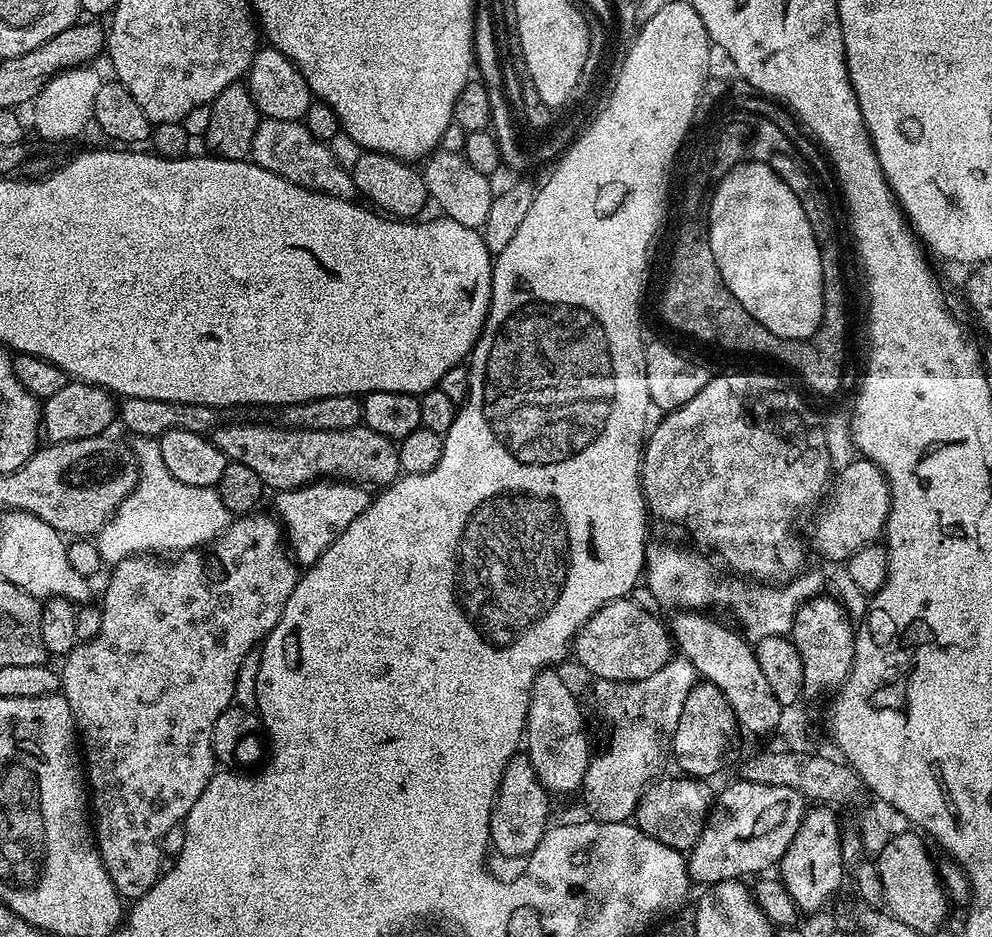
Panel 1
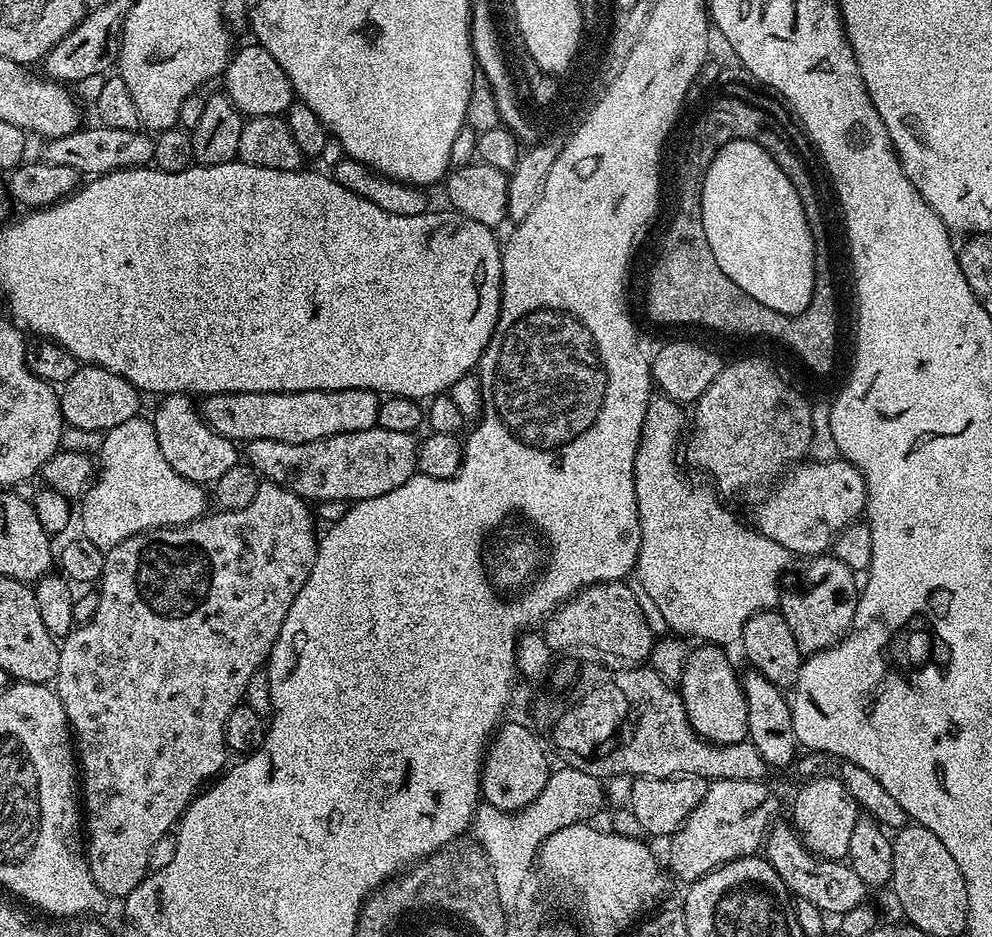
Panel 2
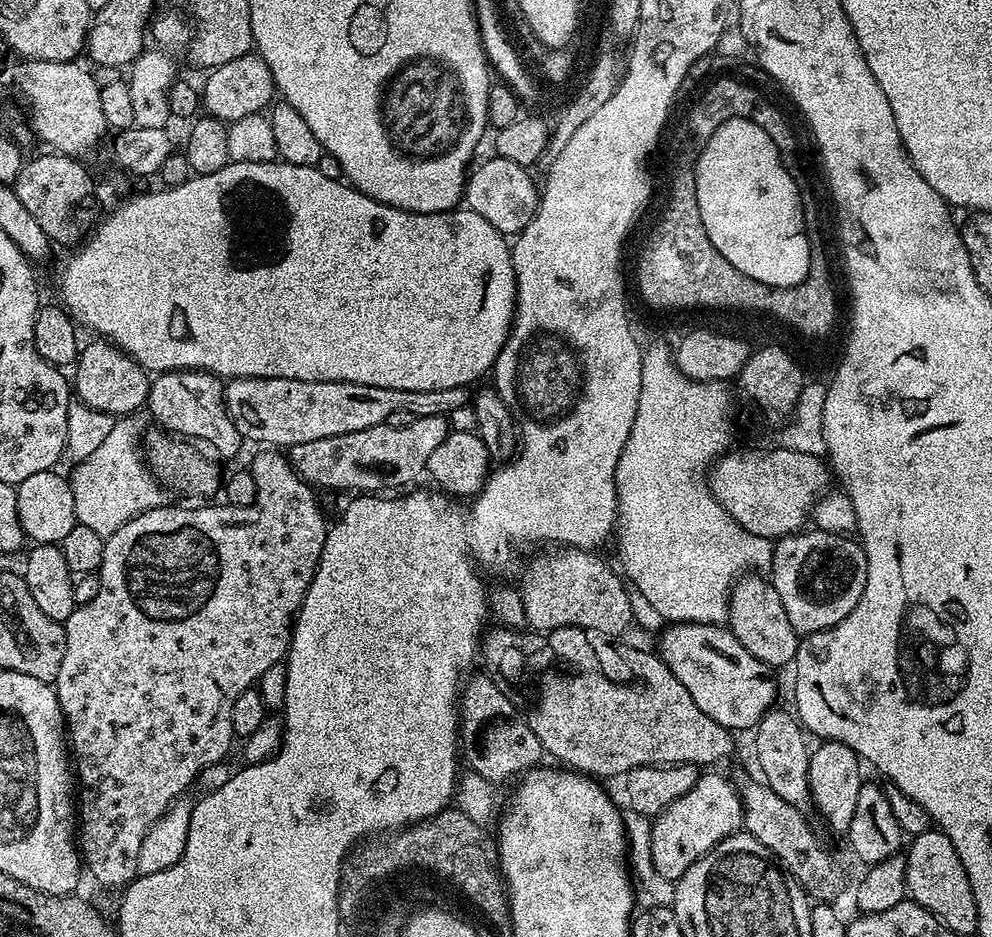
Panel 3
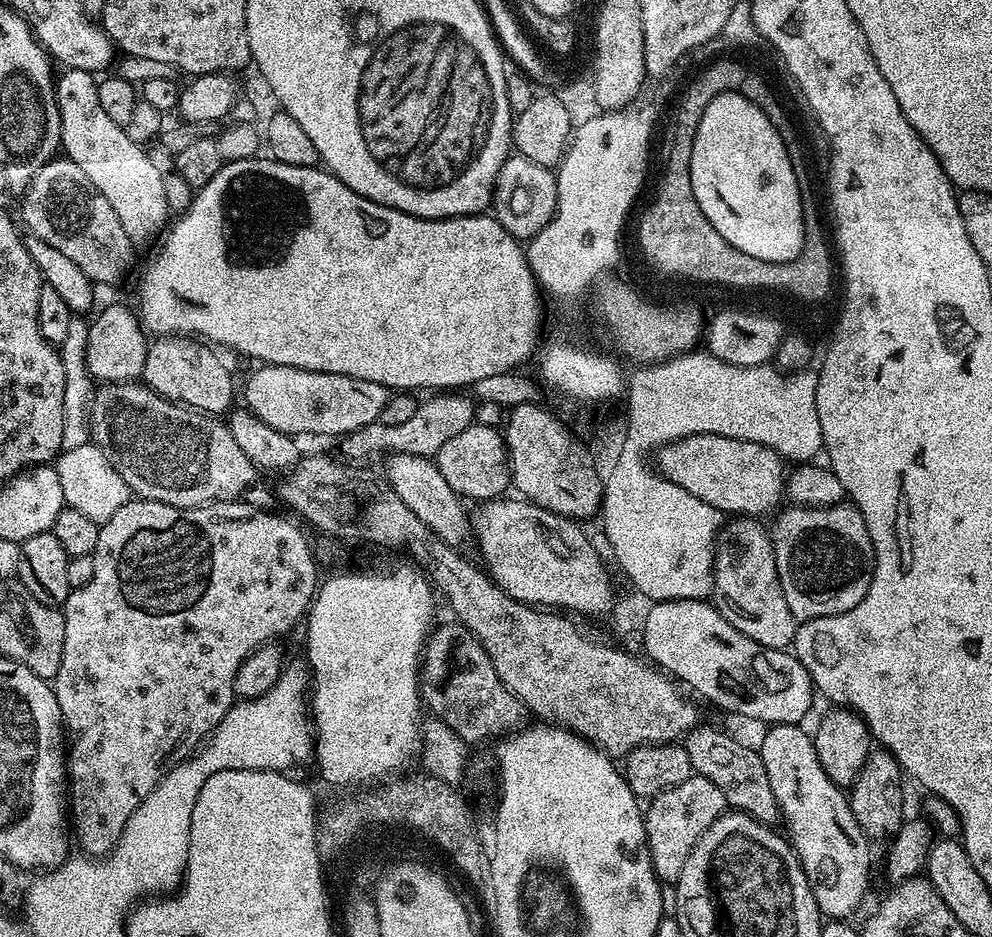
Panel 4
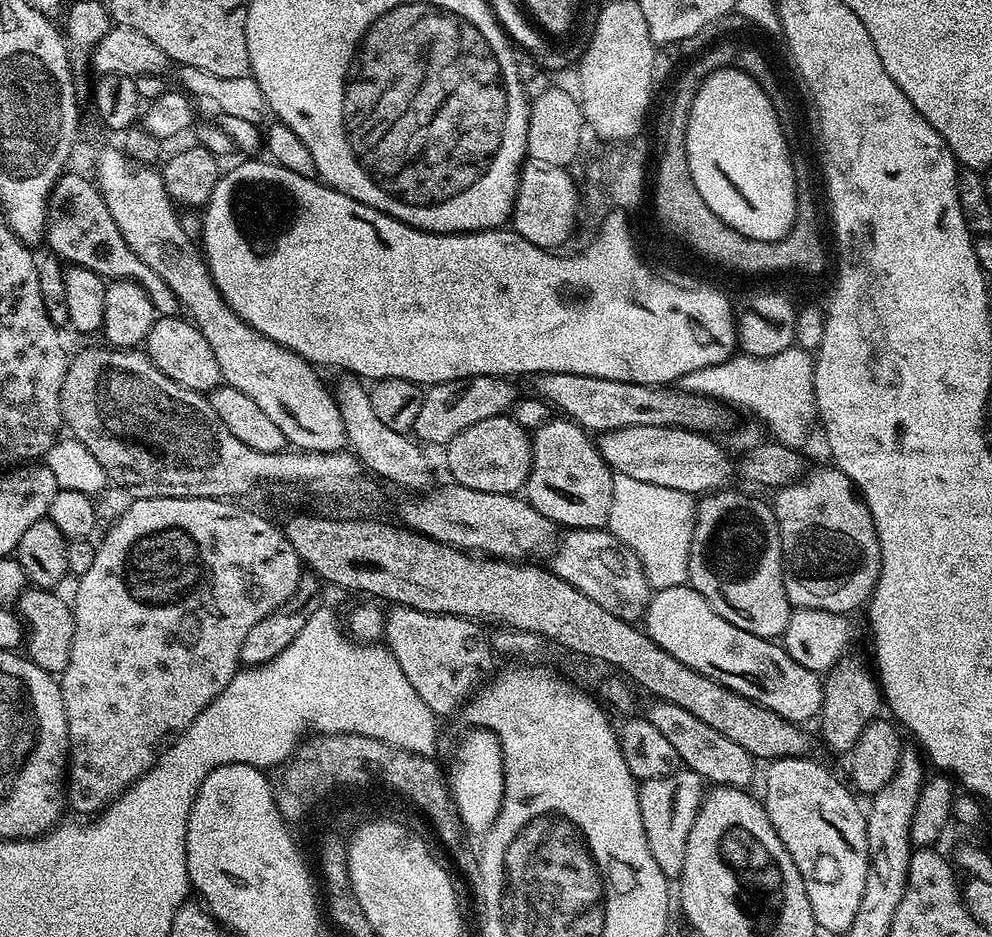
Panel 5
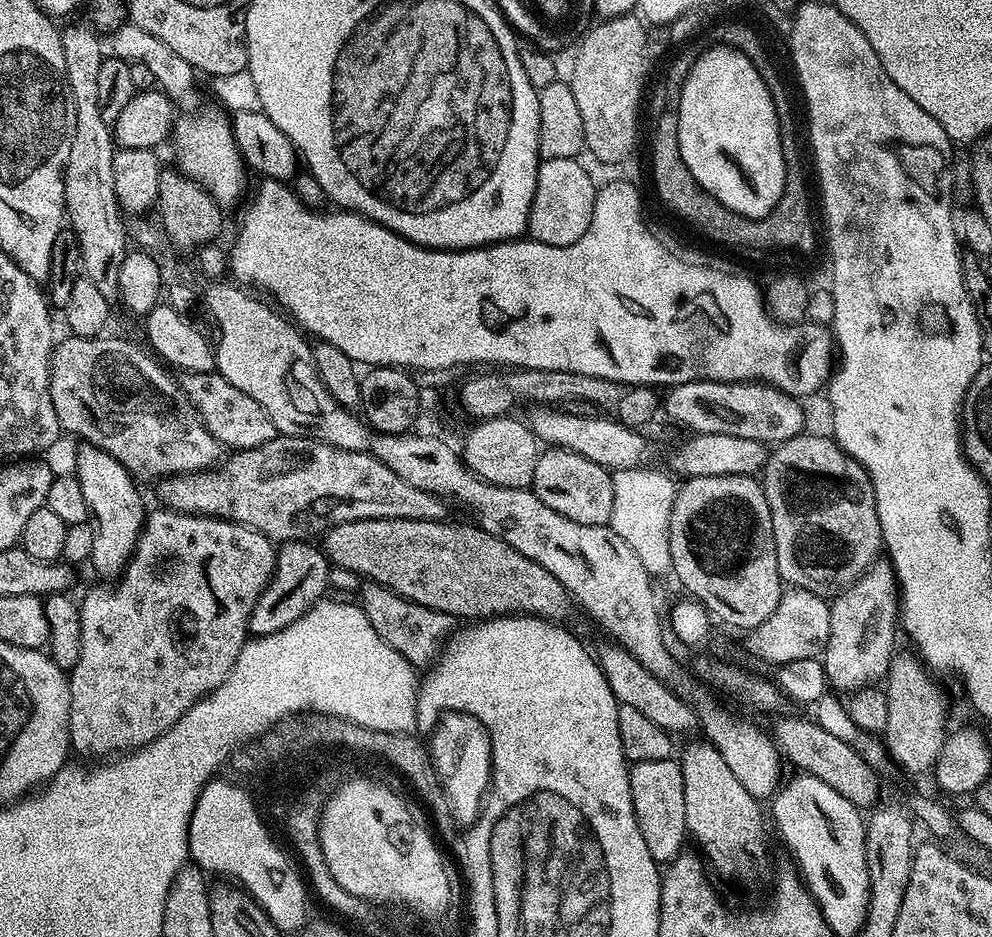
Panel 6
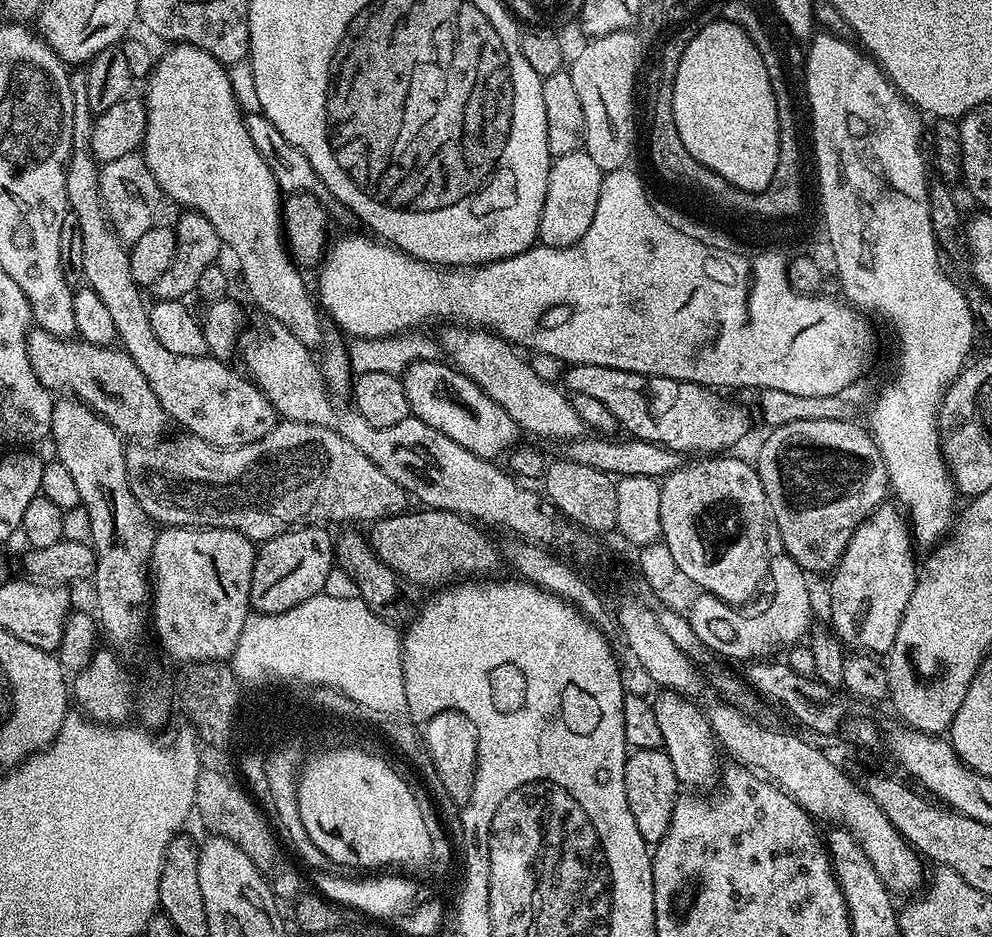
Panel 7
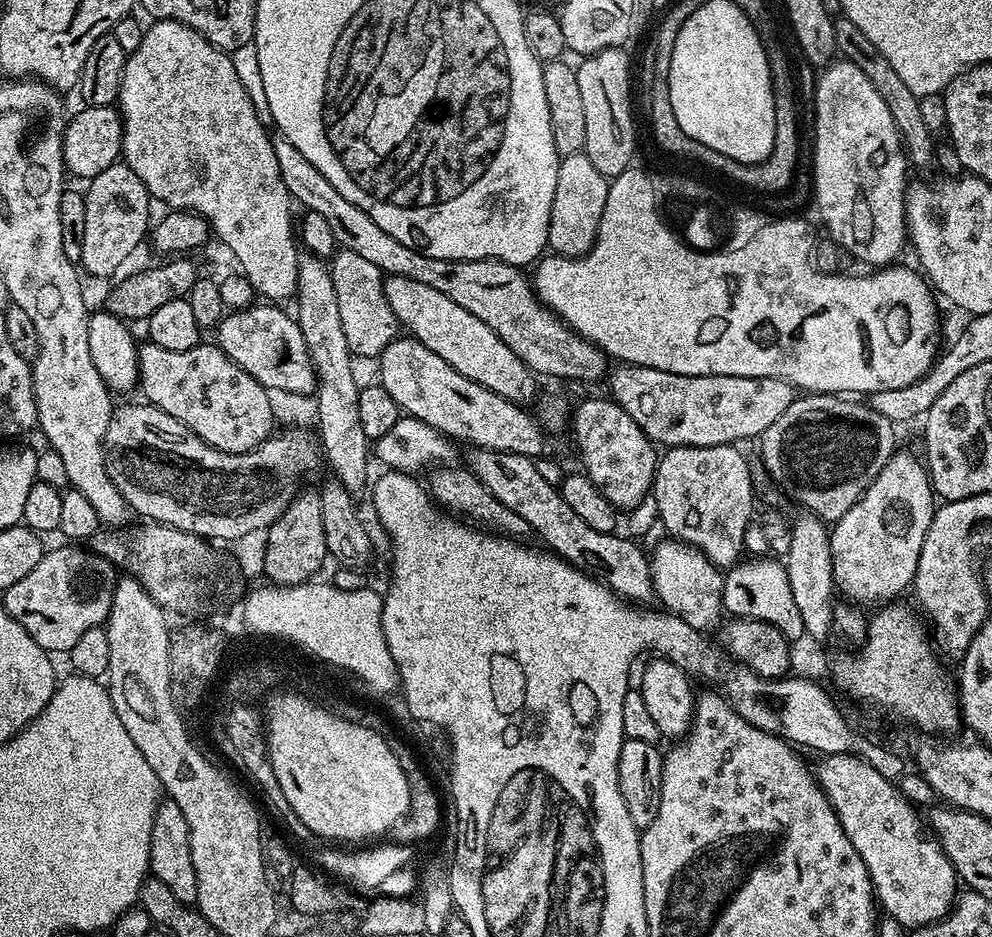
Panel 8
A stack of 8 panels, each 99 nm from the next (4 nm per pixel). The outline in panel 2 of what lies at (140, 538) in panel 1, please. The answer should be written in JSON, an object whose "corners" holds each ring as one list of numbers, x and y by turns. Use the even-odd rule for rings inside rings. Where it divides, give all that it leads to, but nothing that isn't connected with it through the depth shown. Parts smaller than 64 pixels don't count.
{"corners":[[143,415,130,418,130,422,122,422,122,426,114,426,109,432,103,433,104,445,100,448,100,460,98,456,98,471,94,479,88,485,78,504,78,524,83,539,94,542,94,546,102,549,118,546,126,538,130,538,139,532,149,532,152,528,173,528,179,524,189,524,205,515,208,500,204,497,205,489,199,484,182,478,166,462,162,455,162,446,158,446,158,434,154,430,151,419]]}

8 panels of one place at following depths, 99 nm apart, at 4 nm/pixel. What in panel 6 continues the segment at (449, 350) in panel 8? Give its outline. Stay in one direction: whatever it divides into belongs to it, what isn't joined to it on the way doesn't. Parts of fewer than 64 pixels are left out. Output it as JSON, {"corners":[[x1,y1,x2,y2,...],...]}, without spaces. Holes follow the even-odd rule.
{"corners":[[536,406,529,412,532,413,526,416,526,420,538,441,555,448,574,450,582,454,582,458,590,458,590,462,598,462,598,466,603,468,631,472,640,470,643,464,652,460,652,444,643,436,645,433,628,428,615,418,604,414,578,416,556,406]]}

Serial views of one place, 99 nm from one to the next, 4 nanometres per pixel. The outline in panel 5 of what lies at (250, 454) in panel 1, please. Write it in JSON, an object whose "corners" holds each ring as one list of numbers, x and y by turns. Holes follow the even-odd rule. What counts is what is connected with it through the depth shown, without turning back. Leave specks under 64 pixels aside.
{"corners":[[467,376,464,380,431,385,424,393,422,410,416,419,415,439,425,445,447,446,467,427,507,413,518,399,518,392,512,384,515,383,511,379,502,376]]}

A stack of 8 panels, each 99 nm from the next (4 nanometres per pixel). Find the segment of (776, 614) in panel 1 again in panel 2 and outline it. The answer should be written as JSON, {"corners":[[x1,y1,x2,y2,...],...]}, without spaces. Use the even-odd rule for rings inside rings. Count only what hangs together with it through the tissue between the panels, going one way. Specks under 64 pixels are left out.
{"corners":[[656,394,648,401,648,409,646,410,646,418,642,422,642,430,640,431,640,441,636,447,636,457,634,458,634,498,636,499,636,513,638,514,638,522,640,523,640,549,638,550,638,558,634,569,634,576,640,579,639,591,646,597,647,603,656,607,656,612,669,624,671,631,677,637,689,638,693,636,696,642,707,642,709,645,727,646,741,639,744,635,744,627,746,622,754,614,759,612,767,612,775,609,780,602,780,594,782,591,782,583,780,579,784,576,784,571,794,563,794,557,790,550,786,550,786,546,778,546,778,542,770,542,770,538,766,538,761,532,757,532,755,527,749,526,747,523,739,524,736,516,730,509,724,508,724,504,719,495,715,491,699,492,686,477,680,473,680,464,676,461,676,447,681,447,682,437,686,432,686,412,680,409,681,405,673,400,671,395]]}

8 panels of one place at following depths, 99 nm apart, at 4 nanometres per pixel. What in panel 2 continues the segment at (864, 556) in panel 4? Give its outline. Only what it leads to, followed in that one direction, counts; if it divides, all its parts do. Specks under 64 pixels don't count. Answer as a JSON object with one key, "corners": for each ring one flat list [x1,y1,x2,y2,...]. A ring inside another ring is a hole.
{"corners":[[834,554,813,556,805,564,808,565,796,584,789,588,787,585,781,591,778,611,786,626,790,626,790,634,794,634,800,653,811,654,834,646,852,629,858,599,858,576]]}

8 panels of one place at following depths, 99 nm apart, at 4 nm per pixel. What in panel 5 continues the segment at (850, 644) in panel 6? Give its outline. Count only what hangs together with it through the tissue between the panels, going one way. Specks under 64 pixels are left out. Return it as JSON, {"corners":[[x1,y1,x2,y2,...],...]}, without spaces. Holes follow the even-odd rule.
{"corners":[[845,658,839,660,823,677,823,686,824,697,818,715,820,736,830,751,851,753,852,747,858,740,858,734,862,732,865,725,881,715,882,693,880,685,869,665,867,668,860,660]]}

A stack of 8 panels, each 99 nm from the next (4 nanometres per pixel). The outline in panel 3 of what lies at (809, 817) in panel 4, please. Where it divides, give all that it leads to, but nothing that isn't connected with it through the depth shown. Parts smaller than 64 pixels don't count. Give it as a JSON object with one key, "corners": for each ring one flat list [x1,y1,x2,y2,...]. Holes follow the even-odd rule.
{"corners":[[771,710,765,713,756,725,754,735,756,735,756,764,760,767,759,775,764,783,770,786,770,790,774,790,774,794,778,794,778,798,782,798,782,802,790,802,790,806,801,810,807,809,810,804,808,795,810,743,808,744,809,737,800,721,791,711]]}

